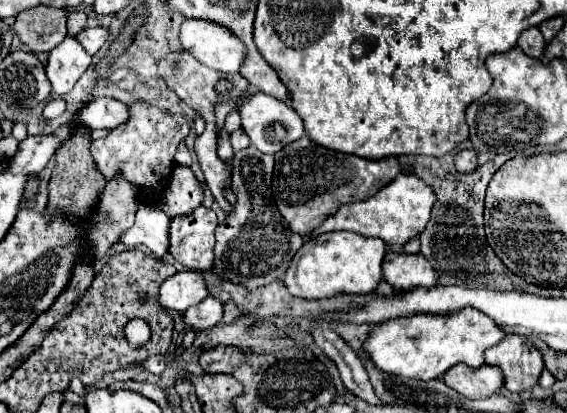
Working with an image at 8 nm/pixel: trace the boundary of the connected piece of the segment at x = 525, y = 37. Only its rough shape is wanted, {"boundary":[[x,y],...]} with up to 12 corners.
{"boundary":[[537,27],[525,29],[517,47],[529,57],[541,57],[545,39]]}

